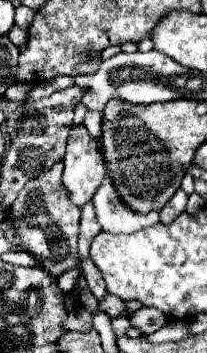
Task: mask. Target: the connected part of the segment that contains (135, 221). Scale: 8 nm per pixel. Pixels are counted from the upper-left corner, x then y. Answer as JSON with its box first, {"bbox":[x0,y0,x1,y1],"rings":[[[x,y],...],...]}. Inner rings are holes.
{"bbox":[93,170,159,234],"rings":[[[109,170],[105,174],[103,184],[99,186],[97,194],[93,196],[93,204],[97,210],[97,218],[99,224],[103,226],[103,230],[119,234],[119,232],[137,232],[141,228],[153,226],[159,222],[159,214],[157,212],[149,212],[149,214],[133,214],[115,194],[115,188],[111,184],[109,178]]]}

